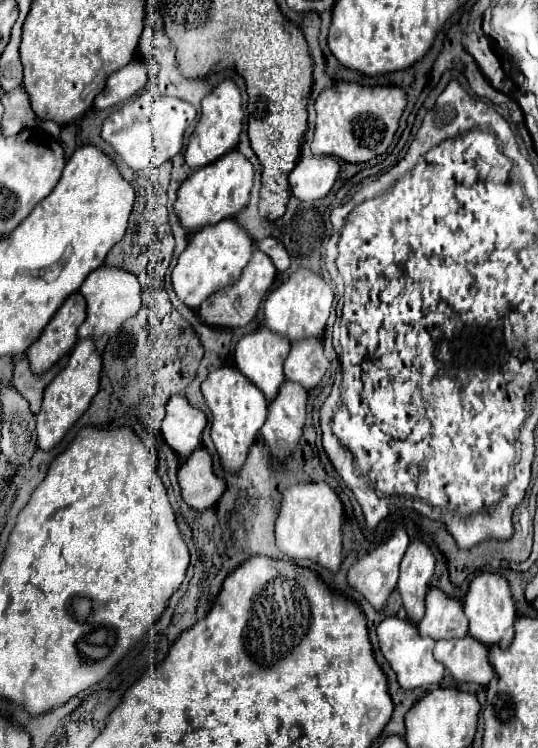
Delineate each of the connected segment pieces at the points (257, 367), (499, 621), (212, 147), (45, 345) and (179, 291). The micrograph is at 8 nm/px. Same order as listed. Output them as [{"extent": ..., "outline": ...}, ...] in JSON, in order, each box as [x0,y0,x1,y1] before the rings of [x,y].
[{"extent":[234,327,290,399],"outline":[[[260,327],[248,335],[244,335],[234,351],[234,361],[236,367],[266,395],[266,399],[274,399],[276,391],[280,389],[280,383],[284,383],[284,371],[282,371],[282,363],[286,359],[290,351],[290,341],[288,337],[270,331],[268,327]]]},{"extent":[464,573,516,647],"outline":[[[480,573],[470,581],[468,595],[464,599],[464,613],[470,621],[470,635],[486,645],[500,645],[508,647],[514,639],[514,619],[516,619],[516,605],[508,587],[508,581],[496,573]]]},{"extent":[184,79,242,169],"outline":[[[232,79],[222,81],[210,95],[204,97],[202,101],[202,111],[200,111],[200,121],[190,137],[190,143],[186,147],[184,159],[192,169],[200,169],[212,161],[216,161],[218,157],[222,157],[224,153],[236,149],[238,145],[238,135],[242,131],[242,95],[238,85]]]},{"extent":[26,291,86,373],"outline":[[[76,291],[72,293],[60,311],[50,319],[50,323],[44,327],[42,335],[36,343],[26,351],[26,357],[30,361],[30,367],[34,373],[46,373],[58,359],[62,359],[66,353],[72,351],[78,339],[78,327],[86,319],[86,301]]]},{"extent":[172,219,254,309],"outline":[[[222,219],[216,225],[208,225],[196,231],[186,251],[178,257],[178,263],[172,271],[174,293],[184,305],[198,309],[200,303],[208,299],[212,293],[238,281],[242,269],[252,257],[252,251],[254,251],[252,237],[234,219]]]}]

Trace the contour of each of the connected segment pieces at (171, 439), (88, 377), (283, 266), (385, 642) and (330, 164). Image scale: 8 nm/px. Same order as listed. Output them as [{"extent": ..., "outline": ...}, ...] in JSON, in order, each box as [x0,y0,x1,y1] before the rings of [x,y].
[{"extent":[162,395,206,459],"outline":[[[174,395],[166,403],[166,417],[162,421],[162,433],[166,443],[182,457],[188,459],[196,447],[202,445],[202,431],[206,427],[206,415],[194,409],[186,397]]]},{"extent":[36,339,102,451],"outline":[[[82,339],[74,347],[70,361],[62,373],[56,375],[56,379],[46,387],[44,391],[44,403],[40,413],[36,415],[36,433],[38,433],[38,447],[42,451],[50,451],[54,445],[62,441],[66,431],[82,417],[82,413],[88,409],[92,397],[98,393],[102,373],[102,357],[96,351],[92,339]]]},{"extent":[258,237,290,271],"outline":[[[274,237],[262,239],[262,241],[258,241],[258,247],[272,259],[272,263],[278,271],[286,271],[290,267],[290,255],[280,239],[274,239]]]},{"extent":[378,617,444,689],"outline":[[[386,617],[378,625],[378,641],[380,641],[380,649],[382,649],[384,657],[388,659],[388,663],[392,665],[392,669],[398,677],[398,683],[404,689],[430,689],[432,685],[438,685],[442,681],[444,665],[432,657],[432,649],[434,649],[436,641],[422,637],[418,633],[418,627],[414,623],[410,623],[408,619]]]},{"extent":[290,157,338,201],"outline":[[[302,157],[290,173],[290,191],[300,201],[316,201],[330,193],[338,177],[338,161],[332,157]]]}]

